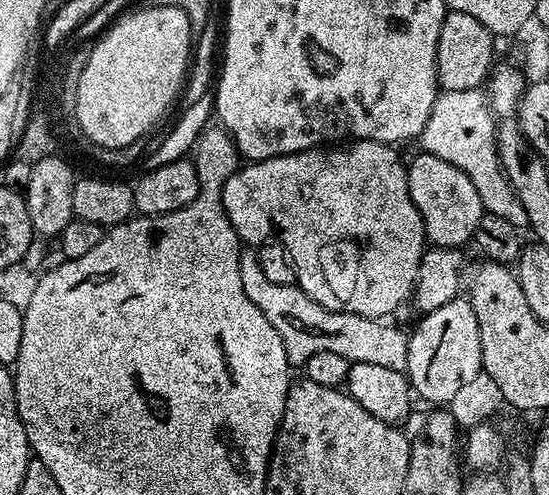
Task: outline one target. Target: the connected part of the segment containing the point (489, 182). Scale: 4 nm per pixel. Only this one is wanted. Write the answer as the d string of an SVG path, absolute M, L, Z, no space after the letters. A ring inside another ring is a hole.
M451 90L438 95L435 106L431 106L431 118L427 118L427 126L423 126L419 144L424 151L435 154L435 158L443 158L443 162L451 162L451 166L459 166L483 202L486 212L496 214L511 222L511 226L524 229L529 223L527 210L523 210L523 202L509 185L509 180L501 168L501 160L497 156L497 125L495 117L489 110L489 102L484 91Z

